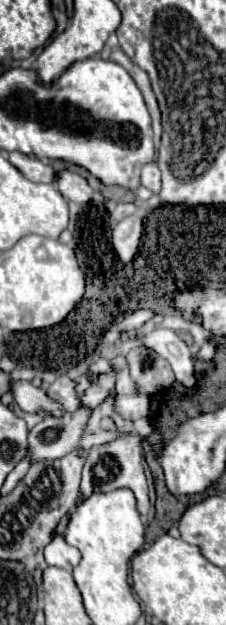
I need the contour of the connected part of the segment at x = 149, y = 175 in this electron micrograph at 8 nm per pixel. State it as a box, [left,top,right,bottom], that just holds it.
[141,162,161,192]

